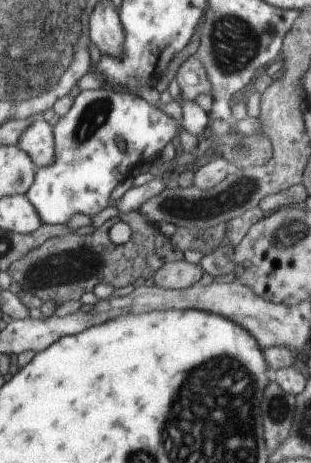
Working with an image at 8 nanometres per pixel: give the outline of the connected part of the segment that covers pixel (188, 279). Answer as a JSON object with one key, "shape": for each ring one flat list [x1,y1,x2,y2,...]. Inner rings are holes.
{"shape":[[171,261,162,265,153,277,155,286,165,290,180,290,197,283,203,271,199,263,193,264,186,261]]}

